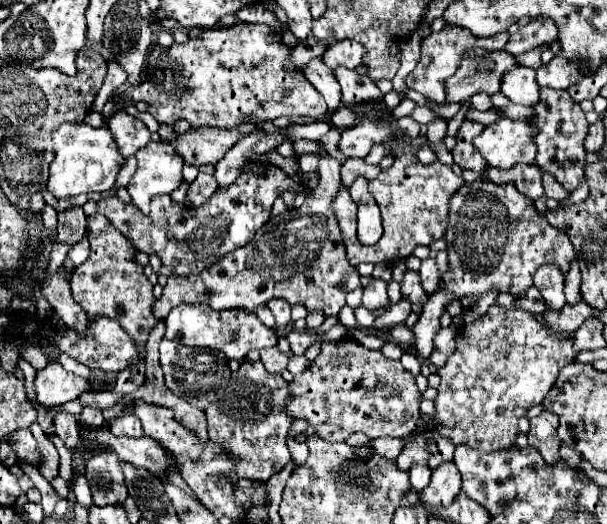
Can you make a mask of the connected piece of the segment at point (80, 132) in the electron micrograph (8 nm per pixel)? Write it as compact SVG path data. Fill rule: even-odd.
M62 124L52 134L56 158L50 164L50 180L48 190L56 198L68 198L78 194L92 194L92 192L108 192L124 168L126 160L120 154L108 126L92 128L88 124Z

